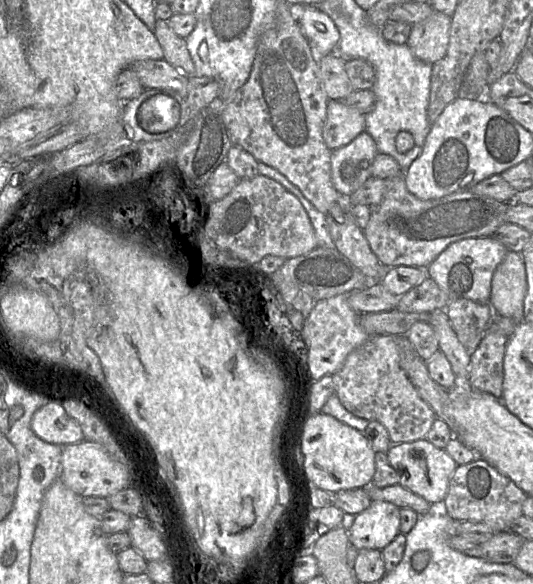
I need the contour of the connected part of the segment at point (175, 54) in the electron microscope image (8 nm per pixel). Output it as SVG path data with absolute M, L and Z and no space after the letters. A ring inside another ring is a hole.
M156 19L154 35L163 49L163 59L186 76L194 76L195 67L185 39L177 36L161 19Z

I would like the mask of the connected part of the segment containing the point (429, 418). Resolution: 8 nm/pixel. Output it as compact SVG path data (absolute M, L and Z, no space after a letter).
M373 335L355 348L345 359L342 367L334 373L335 394L342 405L352 414L368 421L380 422L389 433L392 444L413 442L426 438L436 418L431 407L420 397L418 391L400 365L399 338L406 335Z

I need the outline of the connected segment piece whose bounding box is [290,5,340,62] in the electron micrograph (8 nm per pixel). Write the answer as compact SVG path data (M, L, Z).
M290 5L291 13L305 35L314 60L336 52L340 32L333 20L316 6Z

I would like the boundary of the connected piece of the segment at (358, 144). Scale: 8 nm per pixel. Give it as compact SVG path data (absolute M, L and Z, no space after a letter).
M365 131L346 146L331 153L331 180L334 188L350 196L372 174L372 164L378 154L374 139Z

